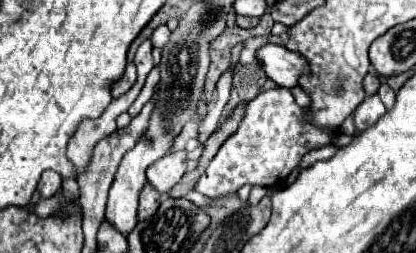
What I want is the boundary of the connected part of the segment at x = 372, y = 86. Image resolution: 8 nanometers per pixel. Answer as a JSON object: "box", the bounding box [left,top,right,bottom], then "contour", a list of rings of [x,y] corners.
{"box":[364,72,380,96],"contour":[[[368,72],[368,74],[364,76],[364,90],[366,90],[366,96],[376,94],[378,88],[380,88],[380,78],[378,78],[378,74]]]}

